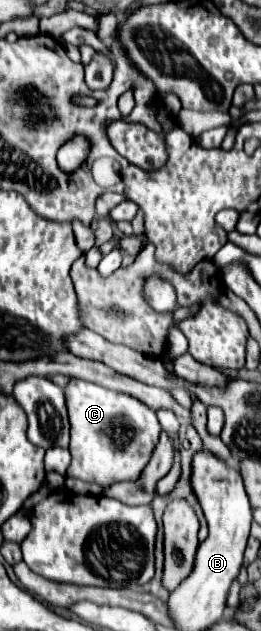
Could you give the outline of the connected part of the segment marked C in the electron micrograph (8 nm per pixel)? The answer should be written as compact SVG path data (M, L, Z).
M72 379L68 383L66 405L72 425L72 465L68 467L68 475L98 485L136 479L150 461L150 455L162 433L162 425L156 413L130 395L116 393L82 379Z

